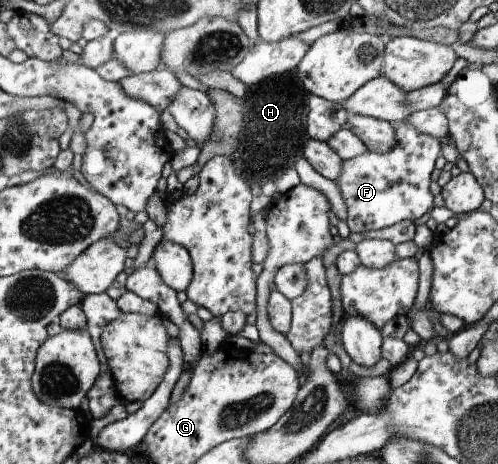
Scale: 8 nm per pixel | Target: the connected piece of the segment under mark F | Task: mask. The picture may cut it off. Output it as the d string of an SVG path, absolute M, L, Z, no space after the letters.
M403 121L396 124L394 133L396 143L389 152L379 154L368 150L354 159L342 161L342 173L336 182L347 204L346 225L351 232L363 234L400 221L415 222L433 209L429 185L435 161L442 155L439 139Z

